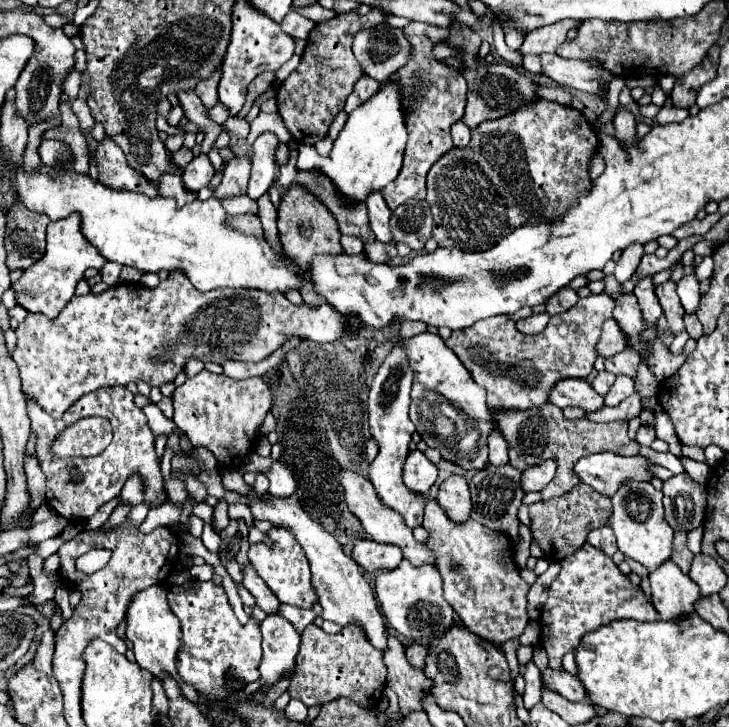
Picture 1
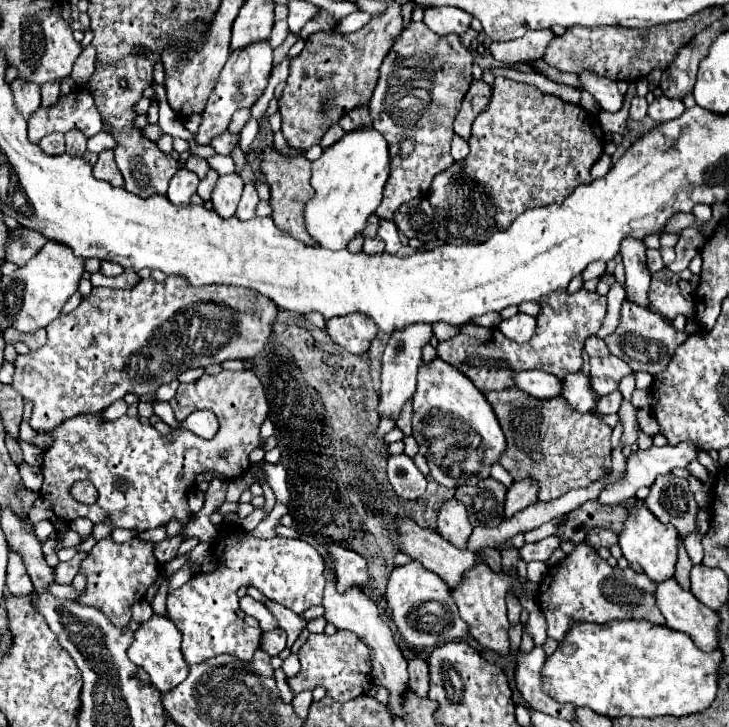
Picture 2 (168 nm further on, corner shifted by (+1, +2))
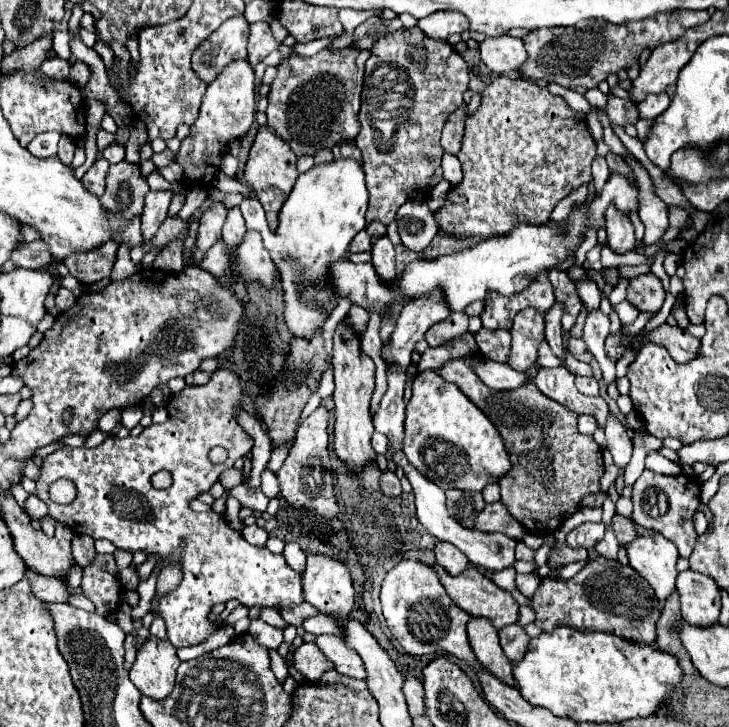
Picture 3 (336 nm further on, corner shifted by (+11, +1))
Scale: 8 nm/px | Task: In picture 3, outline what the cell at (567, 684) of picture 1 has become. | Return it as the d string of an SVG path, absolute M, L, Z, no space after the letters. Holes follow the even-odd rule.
M511 624L511 626L501 628L499 638L501 638L501 648L511 662L517 662L523 658L525 644L529 644L529 636L525 634L525 630L519 624Z

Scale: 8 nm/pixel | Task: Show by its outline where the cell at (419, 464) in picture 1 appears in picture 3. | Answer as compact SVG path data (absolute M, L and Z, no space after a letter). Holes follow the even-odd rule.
M391 470L381 474L381 488L383 488L383 494L387 494L387 496L399 496L401 494L401 482L399 482L397 474Z

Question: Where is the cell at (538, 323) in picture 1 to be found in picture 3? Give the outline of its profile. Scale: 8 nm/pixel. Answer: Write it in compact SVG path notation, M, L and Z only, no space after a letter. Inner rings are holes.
M481 328L475 334L477 352L493 362L507 364L509 360L509 348L511 348L511 332L507 330L485 330Z

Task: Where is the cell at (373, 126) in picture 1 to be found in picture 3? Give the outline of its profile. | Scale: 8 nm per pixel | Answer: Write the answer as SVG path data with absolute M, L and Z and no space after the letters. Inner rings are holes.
M339 160L331 164L319 164L301 174L287 196L281 212L279 212L279 226L277 232L267 232L263 236L263 246L269 250L273 262L277 264L285 300L285 324L293 338L311 340L315 334L323 332L323 324L329 314L335 310L333 296L329 296L329 284L325 284L325 276L329 276L329 264L333 260L341 260L347 254L347 246L355 238L359 230L365 228L365 212L367 212L367 186L365 186L365 172L363 166L355 160Z

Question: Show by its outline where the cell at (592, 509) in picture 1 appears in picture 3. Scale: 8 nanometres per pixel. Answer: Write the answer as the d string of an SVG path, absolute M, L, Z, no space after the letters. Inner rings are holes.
M615 514L613 520L611 520L611 528L613 528L613 532L615 532L619 544L623 544L623 546L629 544L629 540L635 540L635 538L637 538L635 524L633 524L629 518L625 518L625 516Z

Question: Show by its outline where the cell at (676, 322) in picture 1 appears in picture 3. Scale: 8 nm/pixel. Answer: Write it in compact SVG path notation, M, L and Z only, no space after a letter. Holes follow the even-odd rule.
M641 274L629 280L625 300L639 308L639 312L659 312L665 300L665 290L655 274Z

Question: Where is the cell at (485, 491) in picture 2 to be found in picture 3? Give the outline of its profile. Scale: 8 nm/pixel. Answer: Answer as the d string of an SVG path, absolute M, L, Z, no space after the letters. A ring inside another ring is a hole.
M447 490L447 510L449 514L465 528L473 528L477 514L485 508L485 500L481 492L463 492L463 490Z

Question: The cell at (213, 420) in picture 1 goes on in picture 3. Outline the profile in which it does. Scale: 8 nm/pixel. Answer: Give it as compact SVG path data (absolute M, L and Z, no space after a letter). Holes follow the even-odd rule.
M217 370L217 372L213 372L213 376L211 376L211 380L209 380L209 384L205 384L205 386L185 386L179 394L173 394L171 396L171 400L169 400L169 404L167 404L167 410L169 410L169 420L165 422L165 424L151 424L149 428L145 428L139 436L127 436L127 438L117 438L117 436L109 436L101 446L97 446L97 448L61 448L61 450L57 450L57 452L53 452L53 454L49 454L47 458L45 458L45 462L43 462L43 466L41 466L41 478L39 478L39 482L37 482L37 496L49 506L49 516L51 518L55 518L57 522L61 522L61 524L65 524L67 528L71 528L75 534L87 534L87 536L91 536L91 538L95 538L95 540L99 540L99 538L105 538L105 540L109 540L109 542L113 542L115 544L115 548L121 548L121 550L127 550L127 552L139 552L139 550L143 550L147 556L159 556L159 560L161 562L167 562L167 564L163 564L163 566L169 566L169 564L179 564L181 566L181 572L183 572L183 580L181 580L181 584L175 588L175 590L171 590L171 592L167 592L167 594L163 594L163 598L159 598L159 604L157 604L157 612L159 612L159 616L165 620L165 626L167 626L167 634L169 634L169 640L171 640L171 644L175 646L175 648L183 648L183 646L195 646L195 644L201 644L209 634L213 634L215 632L215 628L213 628L213 624L209 622L209 610L211 610L211 606L213 604L217 604L217 602L229 602L229 600L239 600L239 602L243 602L245 606L253 606L253 604L259 604L259 606L267 606L267 608L283 608L283 606L291 606L291 604L301 604L303 602L303 586L301 586L301 574L297 574L297 572L293 572L289 566L287 566L287 562L285 562L285 558L283 558L283 554L271 554L267 548L257 548L257 546L251 546L249 542L245 542L243 540L243 536L241 534L237 534L237 532L233 532L231 528L229 528L229 524L223 520L223 515L219 515L213 510L205 511L205 512L193 512L191 508L189 508L189 502L193 500L193 498L197 498L199 494L203 494L203 492L207 492L217 480L219 480L219 474L223 472L223 470L227 470L227 468L231 468L233 466L233 462L237 460L237 458L243 458L243 456L247 456L249 454L249 450L251 450L251 446L253 446L253 440L251 440L251 436L237 424L237 420L235 420L235 408L239 408L241 406L241 386L239 386L239 378L235 376L235 374L231 374L231 372L227 372L227 370ZM215 446L223 446L225 450L227 450L227 460L223 462L223 464L211 464L211 460L209 460L209 450L211 448L215 448ZM159 470L169 470L171 472L171 476L173 476L173 486L171 488L167 488L167 490L157 490L157 488L153 488L151 486L151 476L155 474L155 472L159 472ZM59 478L67 478L67 480L71 480L73 484L75 484L75 488L77 488L77 498L71 502L71 504L65 504L65 506L59 506L59 504L55 504L51 498L49 498L49 486L55 482L55 480L59 480Z

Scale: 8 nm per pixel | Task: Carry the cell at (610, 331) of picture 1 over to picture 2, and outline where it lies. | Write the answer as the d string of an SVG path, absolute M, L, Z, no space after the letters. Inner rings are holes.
M593 335L585 341L585 351L587 351L589 357L607 357L609 355L609 349L607 349L605 341L599 339L597 335Z

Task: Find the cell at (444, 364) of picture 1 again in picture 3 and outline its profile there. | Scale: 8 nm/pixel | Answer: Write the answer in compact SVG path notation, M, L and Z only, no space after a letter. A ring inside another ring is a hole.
M425 370L413 380L413 396L407 404L407 420L405 420L405 456L413 466L433 480L441 490L457 488L457 490L469 490L469 492L481 492L485 484L497 482L501 476L505 476L511 470L511 460L505 450L505 444L501 440L501 434L491 424L491 420L455 386L445 380L435 370ZM429 440L443 440L449 446L453 446L461 456L465 456L469 464L469 472L455 472L451 468L429 468L423 458L425 442Z

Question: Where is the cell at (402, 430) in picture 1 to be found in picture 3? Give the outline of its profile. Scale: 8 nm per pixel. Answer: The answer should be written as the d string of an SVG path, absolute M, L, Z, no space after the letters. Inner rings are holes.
M429 296L429 300L409 300L397 318L391 340L383 346L383 358L401 370L407 370L415 342L423 340L425 332L449 314L445 300L437 300L437 296Z

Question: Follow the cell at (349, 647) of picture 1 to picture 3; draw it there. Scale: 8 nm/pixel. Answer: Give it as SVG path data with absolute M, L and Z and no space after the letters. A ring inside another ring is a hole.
M301 644L295 654L295 668L307 678L307 680L319 680L325 670L333 668L333 662L325 658L325 654L315 644Z

